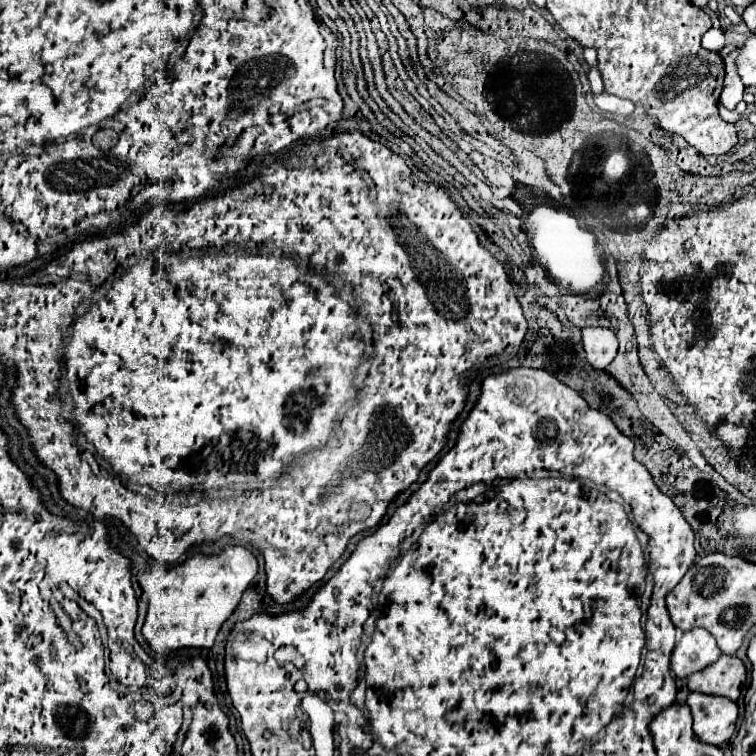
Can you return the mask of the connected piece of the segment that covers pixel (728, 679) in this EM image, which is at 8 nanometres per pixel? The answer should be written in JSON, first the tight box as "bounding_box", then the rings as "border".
{"bounding_box":[688,655,746,701],"border":[[[720,655],[716,663],[688,677],[688,689],[708,695],[720,695],[736,701],[746,681],[746,667],[738,657]]]}

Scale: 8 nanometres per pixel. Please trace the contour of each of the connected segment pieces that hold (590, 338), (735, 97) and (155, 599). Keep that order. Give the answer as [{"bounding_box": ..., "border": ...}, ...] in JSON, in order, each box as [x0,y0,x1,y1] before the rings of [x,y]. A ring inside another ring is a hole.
[{"bounding_box":[582,327,618,369],"border":[[[584,327],[582,345],[586,351],[586,359],[594,369],[604,369],[606,365],[610,365],[618,351],[618,339],[614,331],[606,327]]]},{"bounding_box":[720,47,744,109],"border":[[[736,47],[734,51],[730,51],[730,53],[724,57],[726,79],[724,79],[724,89],[722,89],[720,101],[722,101],[724,107],[728,107],[728,109],[734,109],[734,107],[742,101],[742,95],[744,95],[744,85],[742,85],[742,81],[740,81],[738,69],[736,69],[736,57],[738,57],[738,53],[740,53],[740,47]]]},{"bounding_box":[135,545,256,655],"border":[[[226,545],[214,555],[194,553],[164,573],[155,569],[154,575],[152,565],[146,573],[135,577],[148,604],[142,635],[160,655],[180,647],[212,647],[218,629],[232,615],[256,573],[256,557],[240,545]]]}]

